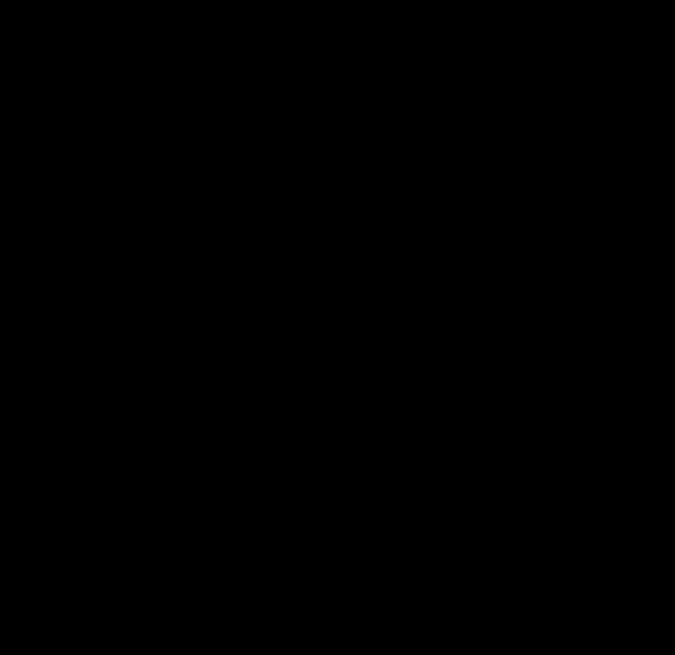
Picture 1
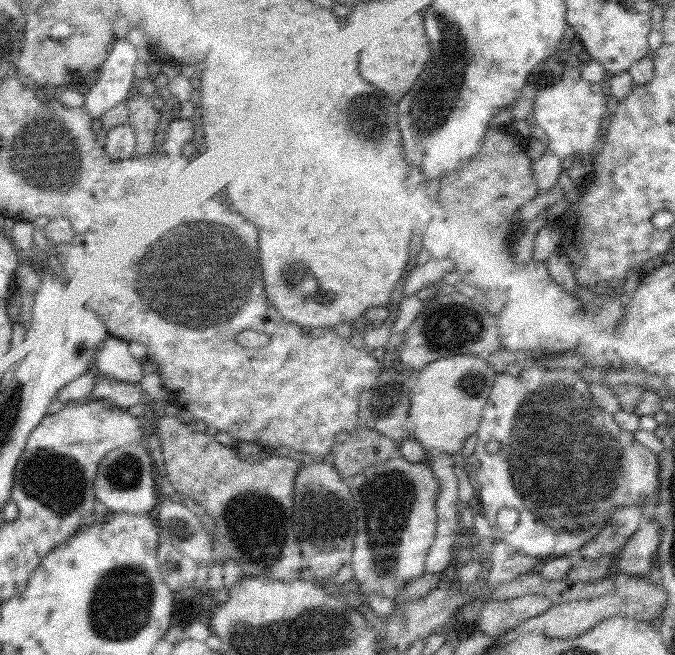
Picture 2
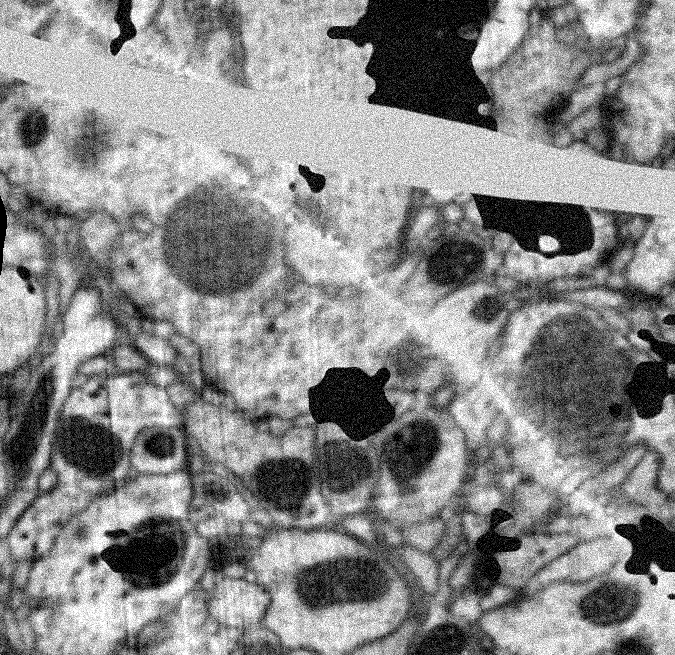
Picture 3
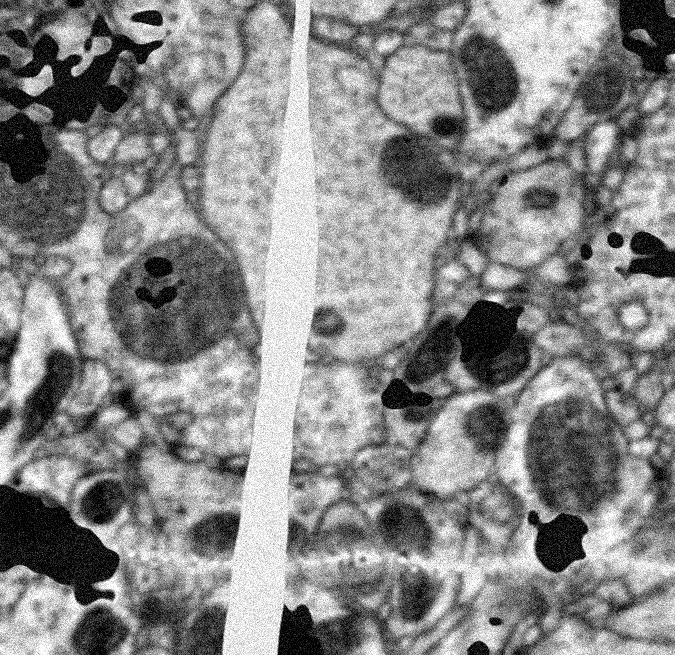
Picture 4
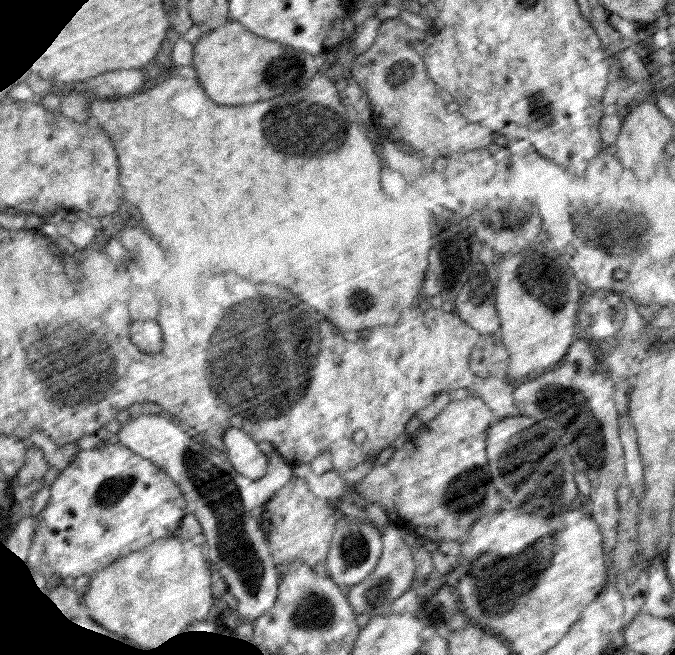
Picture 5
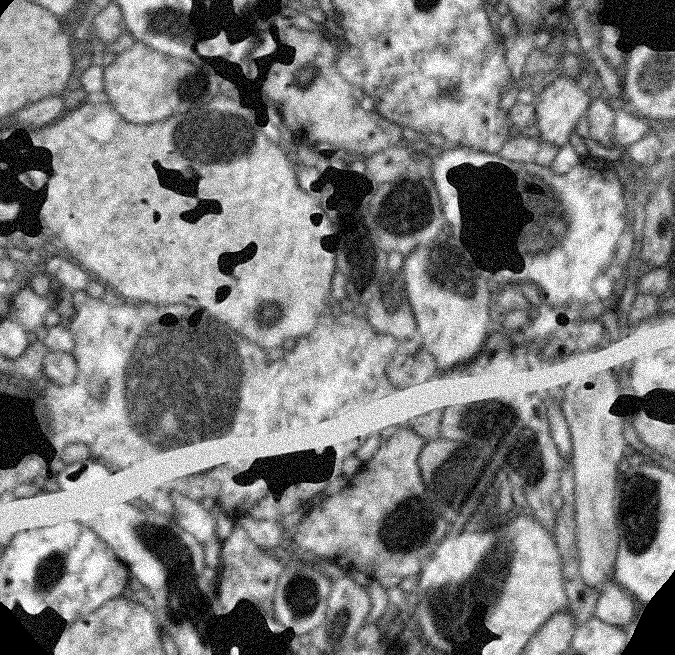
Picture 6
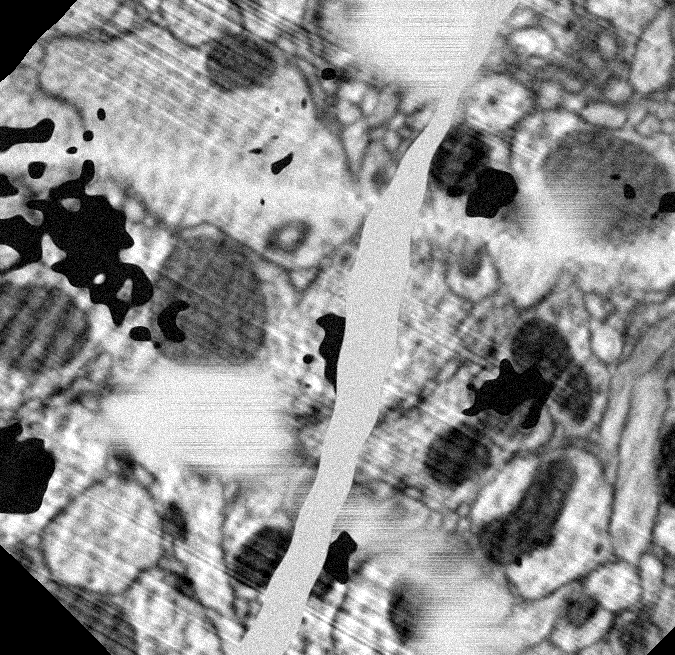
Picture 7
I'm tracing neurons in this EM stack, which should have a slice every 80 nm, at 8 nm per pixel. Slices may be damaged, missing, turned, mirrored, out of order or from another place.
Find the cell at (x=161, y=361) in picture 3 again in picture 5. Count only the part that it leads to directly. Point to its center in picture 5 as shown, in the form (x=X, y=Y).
(x=242, y=449)

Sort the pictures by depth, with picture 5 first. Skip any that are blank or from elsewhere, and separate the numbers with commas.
5, 6, 4, 7, 2, 3

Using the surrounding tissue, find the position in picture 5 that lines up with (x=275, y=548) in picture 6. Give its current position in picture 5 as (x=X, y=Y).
(x=330, y=501)

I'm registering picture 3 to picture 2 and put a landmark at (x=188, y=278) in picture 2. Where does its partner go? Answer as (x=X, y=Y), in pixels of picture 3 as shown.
(x=212, y=241)

